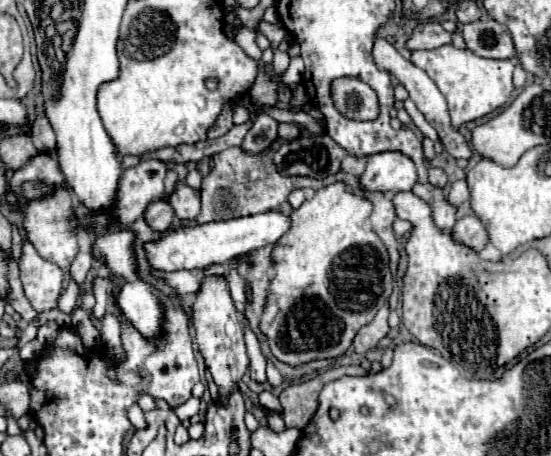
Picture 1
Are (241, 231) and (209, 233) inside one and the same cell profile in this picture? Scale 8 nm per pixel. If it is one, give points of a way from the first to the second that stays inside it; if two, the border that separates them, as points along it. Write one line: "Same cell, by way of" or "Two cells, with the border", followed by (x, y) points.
Same cell, by way of (225, 231)

